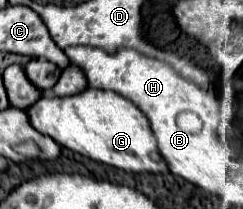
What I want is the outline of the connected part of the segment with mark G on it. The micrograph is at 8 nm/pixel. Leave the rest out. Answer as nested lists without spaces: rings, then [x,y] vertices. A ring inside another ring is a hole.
[[[85,89],[73,97],[55,97],[43,95],[41,101],[25,109],[29,123],[43,133],[55,139],[59,145],[77,151],[93,161],[125,169],[131,173],[165,173],[167,165],[157,153],[155,135],[149,129],[147,117],[125,97],[119,97],[111,91]]]

